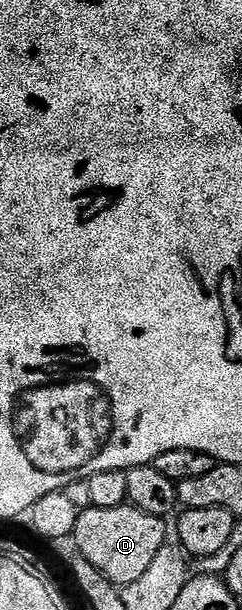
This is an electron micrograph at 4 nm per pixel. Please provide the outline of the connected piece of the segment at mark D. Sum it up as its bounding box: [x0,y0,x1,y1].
[74,504,166,588]

